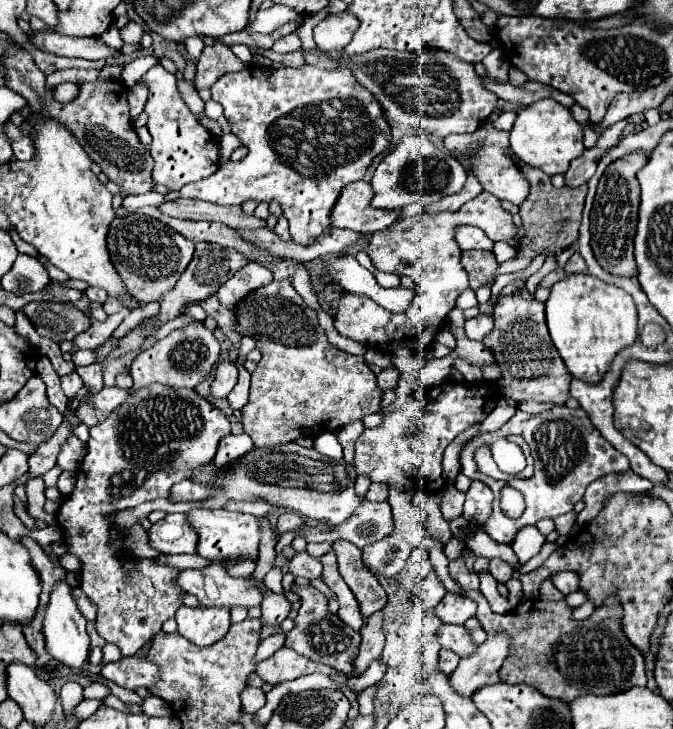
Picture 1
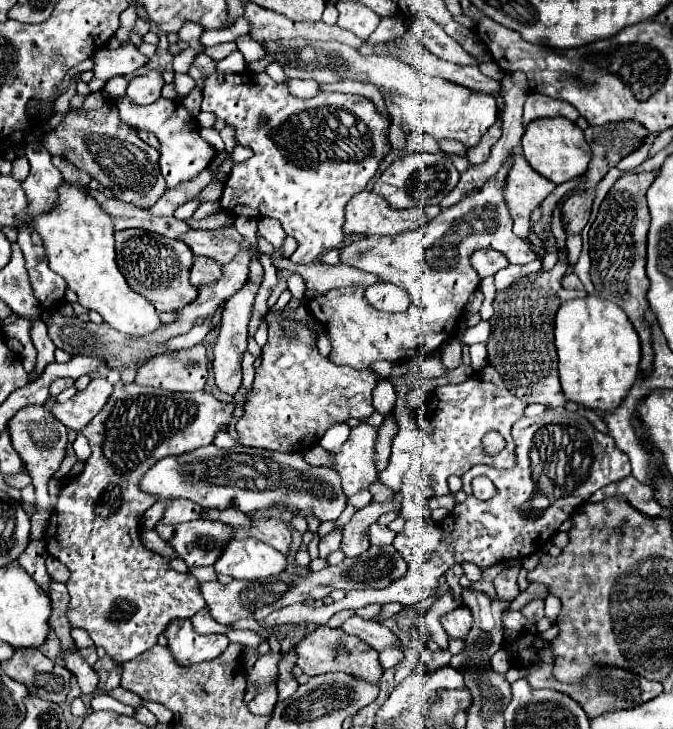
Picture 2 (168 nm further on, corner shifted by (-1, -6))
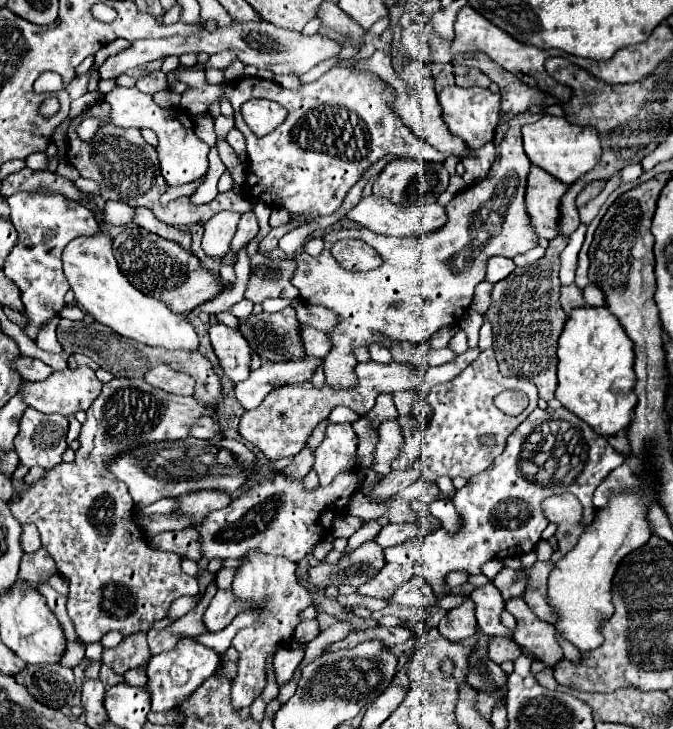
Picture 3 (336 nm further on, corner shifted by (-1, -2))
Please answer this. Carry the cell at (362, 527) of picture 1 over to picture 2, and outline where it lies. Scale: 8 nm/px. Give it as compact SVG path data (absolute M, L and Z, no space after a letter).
M378 521L368 527L370 545L390 545L394 541L394 537L396 537L396 533L392 533L388 527L380 525Z

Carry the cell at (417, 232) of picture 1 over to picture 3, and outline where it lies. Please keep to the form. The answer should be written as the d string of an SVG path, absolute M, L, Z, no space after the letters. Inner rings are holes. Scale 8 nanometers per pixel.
M526 111L496 127L496 161L490 175L478 185L460 191L446 205L448 221L442 229L438 229L438 233L424 239L398 239L376 235L364 227L332 229L324 235L324 249L320 255L312 257L304 251L294 255L296 269L292 285L300 291L302 301L328 307L340 315L340 323L328 335L334 349L324 359L326 385L332 389L352 389L356 385L354 365L358 365L358 361L352 355L356 347L366 347L372 341L386 345L386 339L410 343L430 341L438 329L460 321L464 311L470 307L474 287L484 281L490 257L514 257L538 245L538 235L530 225L524 203L532 163L524 153L520 135L522 125L538 119L540 115ZM340 239L360 239L368 243L382 257L382 265L364 273L342 269L330 255L332 245Z

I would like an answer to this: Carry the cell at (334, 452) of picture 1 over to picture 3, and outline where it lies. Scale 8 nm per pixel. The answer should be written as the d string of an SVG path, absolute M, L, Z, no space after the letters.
M336 407L332 413L330 413L330 423L354 423L356 419L360 419L358 413L354 413L352 409L348 407Z

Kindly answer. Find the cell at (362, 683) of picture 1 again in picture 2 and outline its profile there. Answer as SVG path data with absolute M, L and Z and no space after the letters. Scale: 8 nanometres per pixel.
M384 649L384 651L380 653L380 665L382 665L382 669L386 671L386 669L398 665L398 663L402 661L402 657L404 657L404 653L402 653L400 649Z

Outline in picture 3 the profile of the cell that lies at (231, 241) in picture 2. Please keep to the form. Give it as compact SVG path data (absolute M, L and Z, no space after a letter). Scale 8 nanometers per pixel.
M138 207L138 209L134 211L132 223L136 223L138 227L142 227L142 229L146 229L146 231L150 231L150 233L160 235L162 239L176 241L176 243L178 243L180 247L184 247L184 249L190 249L190 233L188 233L188 231L182 231L182 229L178 229L178 227L168 227L166 223L158 221L150 209Z

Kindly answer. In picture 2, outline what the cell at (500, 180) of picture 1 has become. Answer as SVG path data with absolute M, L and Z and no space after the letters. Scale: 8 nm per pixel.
M522 155L512 157L510 171L506 175L506 183L502 195L506 199L510 217L514 219L514 233L518 237L528 237L528 223L530 213L538 207L556 187L552 181L546 181L540 173L536 173Z

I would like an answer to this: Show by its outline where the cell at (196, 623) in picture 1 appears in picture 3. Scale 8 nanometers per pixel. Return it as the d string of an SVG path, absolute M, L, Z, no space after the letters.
M190 637L180 639L172 651L152 657L148 663L148 693L152 699L152 711L170 711L182 705L186 697L190 697L190 693L194 693L216 671L218 663L220 657L212 649L192 641Z

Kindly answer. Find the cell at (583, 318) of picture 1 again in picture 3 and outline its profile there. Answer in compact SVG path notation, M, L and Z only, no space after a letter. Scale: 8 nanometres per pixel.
M582 307L570 313L558 341L556 399L602 437L612 437L628 429L638 401L632 369L634 351L624 333L618 319L606 307Z

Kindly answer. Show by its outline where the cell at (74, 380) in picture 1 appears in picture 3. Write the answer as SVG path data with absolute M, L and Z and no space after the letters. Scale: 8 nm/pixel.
M18 357L12 361L12 369L26 381L42 381L52 373L52 367L32 357Z

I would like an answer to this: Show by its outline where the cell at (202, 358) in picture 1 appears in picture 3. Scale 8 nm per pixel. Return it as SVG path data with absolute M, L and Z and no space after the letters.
M158 365L150 369L144 377L152 387L174 393L174 395L192 395L194 393L194 379L186 373L178 373L168 365Z

